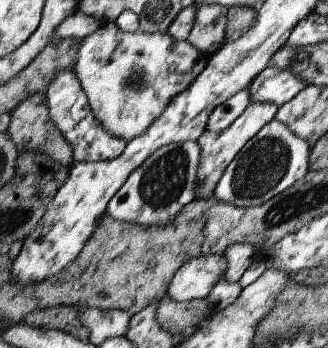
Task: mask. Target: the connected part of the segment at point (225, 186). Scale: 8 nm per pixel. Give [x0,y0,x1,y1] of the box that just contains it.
[212,118,311,208]

